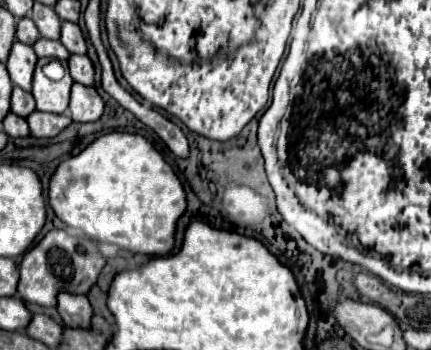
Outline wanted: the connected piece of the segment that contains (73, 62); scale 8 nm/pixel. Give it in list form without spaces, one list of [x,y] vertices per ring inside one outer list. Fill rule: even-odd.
[[[72,56],[68,60],[68,68],[70,68],[70,74],[74,78],[74,82],[80,82],[84,86],[94,86],[96,84],[96,70],[94,70],[94,64],[88,56]]]

